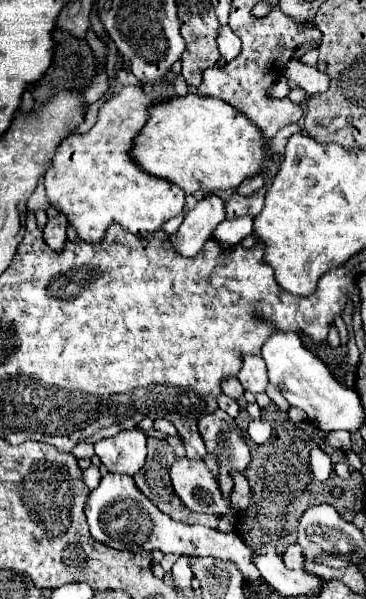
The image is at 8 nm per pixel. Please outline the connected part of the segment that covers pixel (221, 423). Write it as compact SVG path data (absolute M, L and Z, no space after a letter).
M216 410L212 414L202 416L198 422L200 436L206 442L208 452L216 454L220 462L220 490L222 496L228 498L232 492L232 480L230 472L242 472L250 462L250 450L246 442L242 440L242 432L236 426L234 418L226 416L226 412Z

